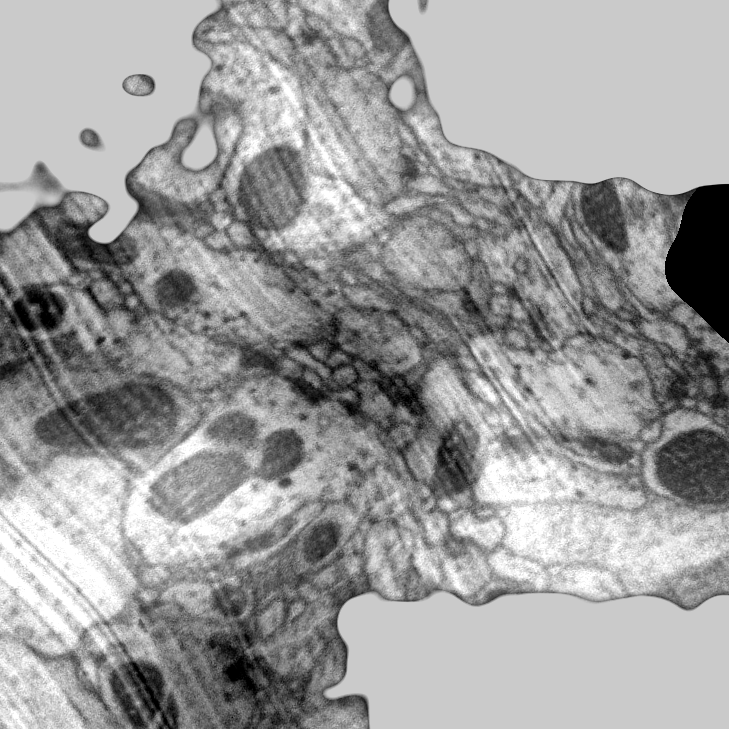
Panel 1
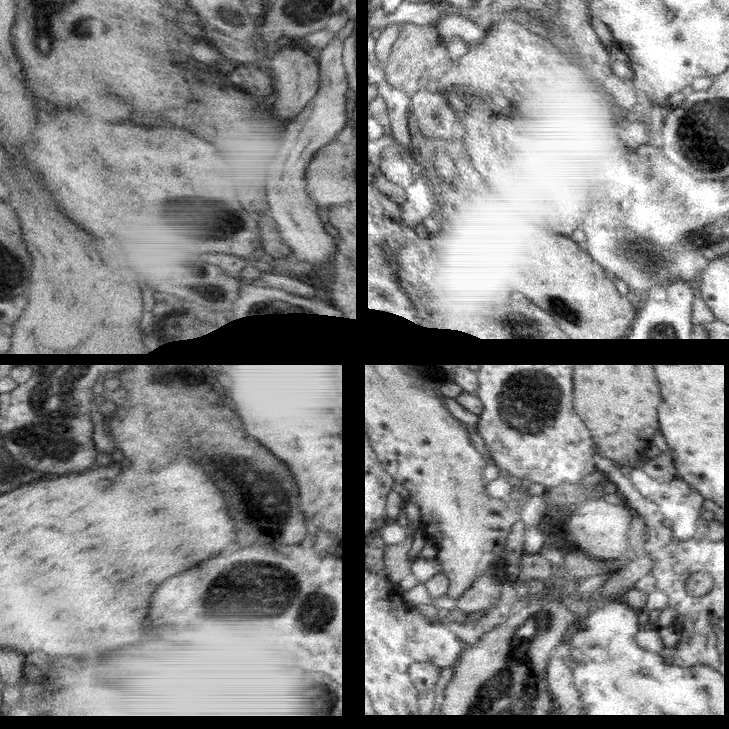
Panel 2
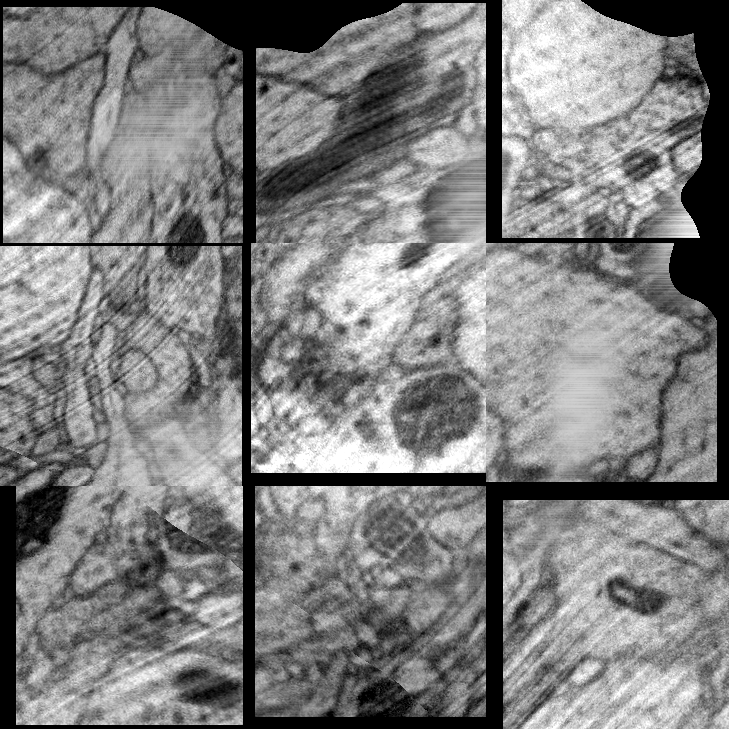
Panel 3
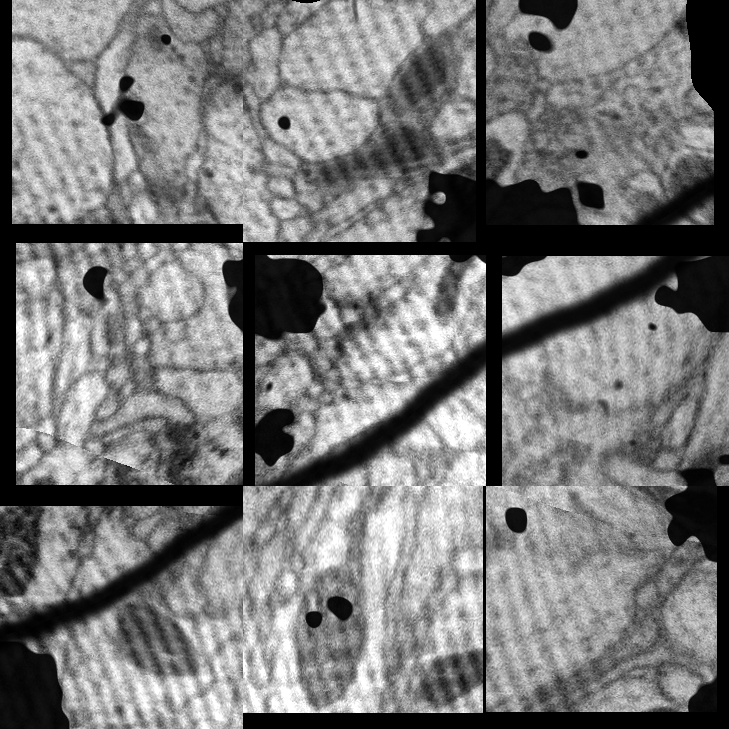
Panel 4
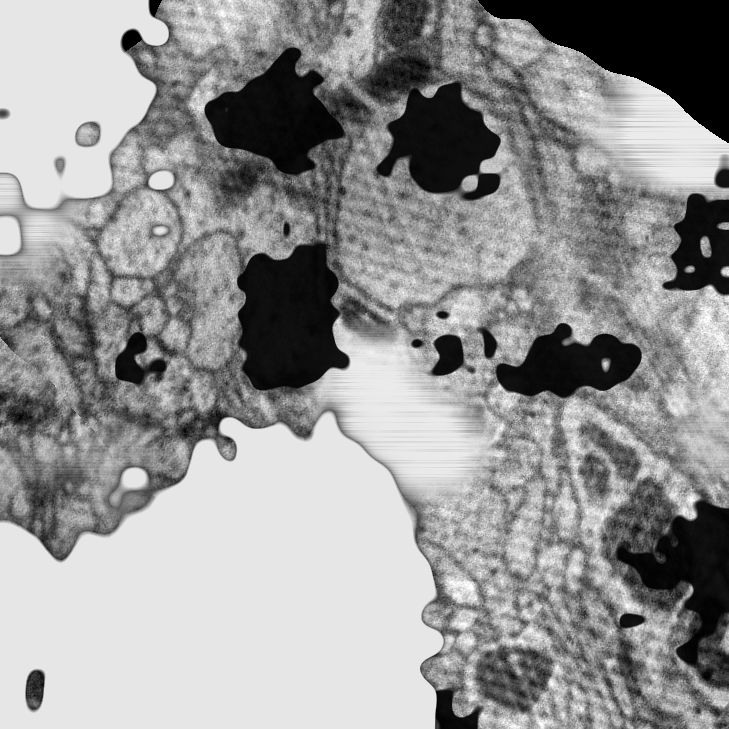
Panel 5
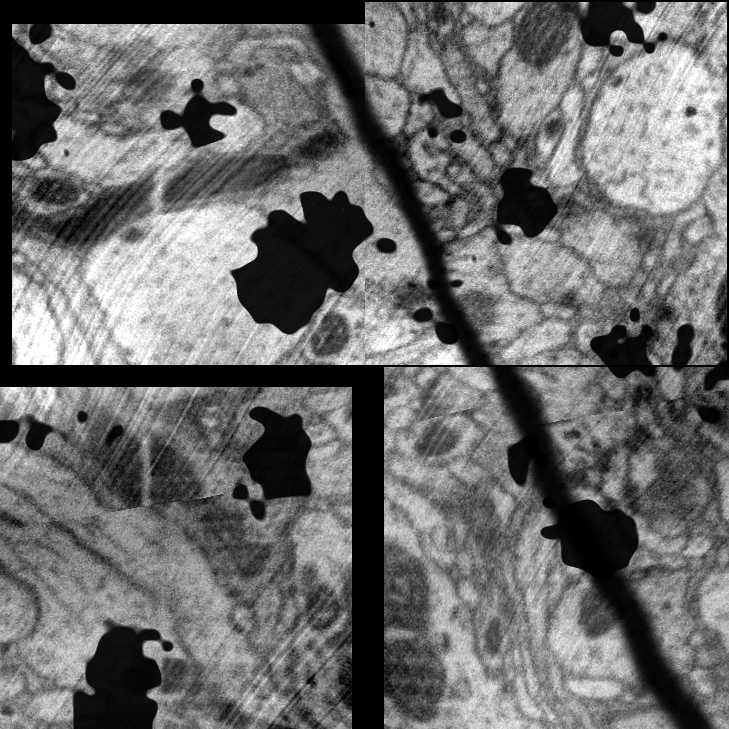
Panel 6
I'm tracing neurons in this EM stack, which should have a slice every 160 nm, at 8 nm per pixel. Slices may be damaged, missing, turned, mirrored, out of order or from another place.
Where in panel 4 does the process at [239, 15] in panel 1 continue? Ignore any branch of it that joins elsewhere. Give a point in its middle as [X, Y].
[184, 25]

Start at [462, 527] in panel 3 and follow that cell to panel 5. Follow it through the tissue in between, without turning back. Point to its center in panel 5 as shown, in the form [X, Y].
[503, 398]

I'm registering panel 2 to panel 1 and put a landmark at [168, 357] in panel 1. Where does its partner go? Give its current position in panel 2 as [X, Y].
[325, 461]

